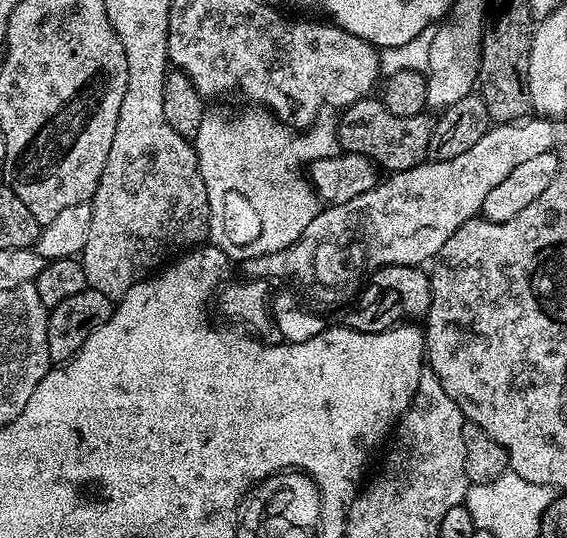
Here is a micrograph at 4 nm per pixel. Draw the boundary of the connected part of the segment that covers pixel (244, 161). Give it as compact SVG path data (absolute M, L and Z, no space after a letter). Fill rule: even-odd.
M247 106L240 116L204 115L193 143L199 173L209 198L209 240L226 254L228 261L246 262L277 250L285 250L285 246L297 242L297 238L305 234L305 226L309 226L309 222L313 222L321 210L321 202L305 175L305 169L313 161L336 155L340 151L336 125L323 123L316 122L302 134L296 134L262 106ZM234 196L239 201L231 204Z

